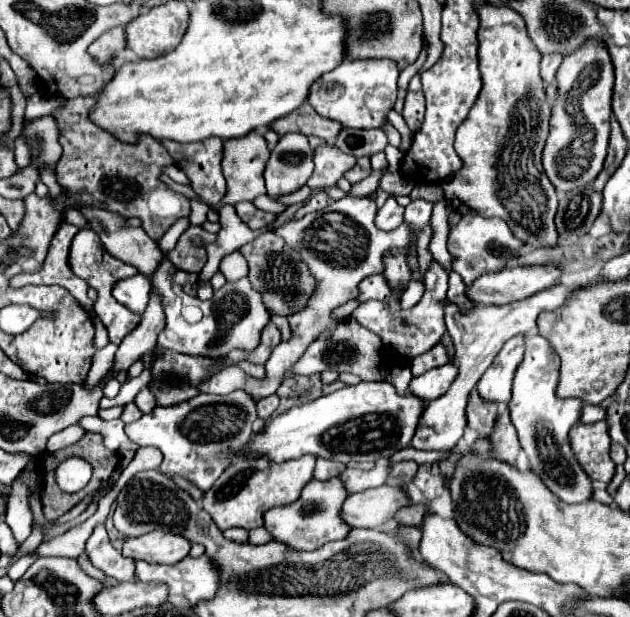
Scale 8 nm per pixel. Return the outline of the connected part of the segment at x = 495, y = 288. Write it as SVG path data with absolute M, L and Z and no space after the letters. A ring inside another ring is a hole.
M516 266L510 270L482 274L466 288L466 296L472 304L502 306L516 300L524 300L558 280L554 266Z

